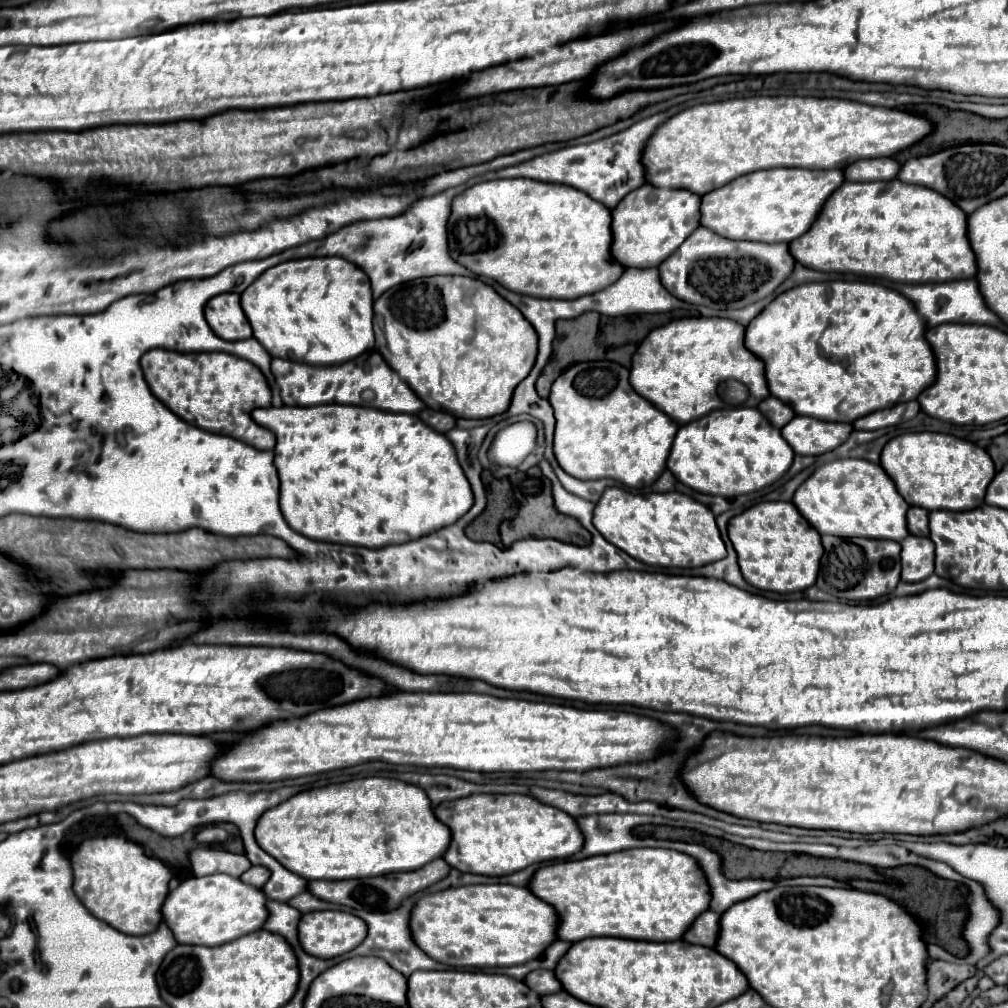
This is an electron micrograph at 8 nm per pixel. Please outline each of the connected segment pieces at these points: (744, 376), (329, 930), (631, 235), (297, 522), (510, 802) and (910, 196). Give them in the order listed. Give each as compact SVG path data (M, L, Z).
M683 318L651 330L649 336L637 346L631 358L629 372L629 384L637 390L637 394L649 400L661 412L665 412L679 426L695 418L703 418L711 410L723 408L723 400L717 394L717 386L729 378L739 380L749 388L751 396L747 400L747 406L757 406L763 398L769 396L763 364L753 358L753 354L743 346L743 326L727 318Z
M307 912L299 920L301 948L315 958L335 958L359 946L367 936L367 926L361 918L339 912Z
M651 184L627 194L611 210L611 256L623 268L653 268L671 256L699 226L699 196Z
M329 404L329 406L309 406L309 408L301 408L301 406L281 406L281 408L257 408L251 412L251 418L271 430L277 438L277 446L275 446L275 466L279 472L279 480L281 480L281 492L279 492L279 506L281 512L287 520L287 524L313 540L323 540L323 542L335 542L335 544L353 544L353 546L365 546L365 548L381 548L381 546L389 546L389 544L403 544L409 542L411 538L421 538L425 534L431 534L431 530L439 530L443 526L449 526L453 522L457 522L471 506L473 506L473 492L469 486L469 480L465 478L459 462L457 462L457 454L453 444L445 438L445 434L435 434L435 430L431 430L429 426L423 426L423 422L419 422L417 416L411 414L391 414L391 412L383 412L383 410L375 410L375 408L361 408L361 406L341 406L341 404Z
M475 794L433 808L435 816L451 830L451 844L443 860L459 872L505 876L547 860L563 860L583 846L577 822L533 796L525 794Z
M891 180L891 182L843 182L843 186L839 186L839 190L835 190L835 194L831 194L831 198L827 198L827 202L823 204L823 208L821 208L815 224L809 228L809 232L805 232L801 238L797 238L789 244L789 252L805 268L813 268L813 270L821 270L821 272L841 272L841 274L851 272L857 276L885 278L885 280L903 282L903 284L905 282L911 282L911 284L949 282L949 280L959 280L959 278L973 278L977 274L975 254L973 254L969 240L967 240L967 216L953 202L947 202L947 198L943 198L941 194L935 194L935 190L927 190L923 186L901 184L899 180Z

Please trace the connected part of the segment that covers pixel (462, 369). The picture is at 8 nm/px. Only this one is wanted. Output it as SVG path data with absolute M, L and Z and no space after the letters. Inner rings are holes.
M431 276L431 278L417 278L417 280L399 284L399 286L391 288L391 290L383 292L375 300L375 338L377 338L375 350L381 352L381 356L385 358L385 362L403 378L403 382L407 382L411 386L411 390L425 402L425 406L431 408L431 410L445 410L445 412L453 414L455 418L491 418L491 416L503 414L509 408L509 404L511 404L511 394L513 394L515 386L529 374L531 366L535 364L535 354L537 354L535 330L523 318L523 314L519 314L519 310L515 310L515 306L511 306L505 298L501 298L491 286L483 284L481 280L469 278L469 276Z

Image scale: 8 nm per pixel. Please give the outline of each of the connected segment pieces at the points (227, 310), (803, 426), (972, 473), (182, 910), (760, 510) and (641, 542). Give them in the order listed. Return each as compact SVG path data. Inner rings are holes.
M219 294L205 306L205 320L211 330L223 340L251 338L251 326L241 310L239 294Z
M795 416L787 426L781 428L781 434L795 454L819 456L843 444L851 434L851 424L823 422L811 416Z
M909 432L893 438L881 452L881 466L895 482L897 492L907 504L926 510L979 508L983 504L985 490L995 476L993 460L983 448L937 432Z
M227 874L187 878L167 894L163 902L163 922L171 926L177 944L219 946L263 928L267 920L265 900L259 888L247 886L239 878Z
M761 502L729 520L729 540L739 556L745 580L771 592L799 592L815 584L823 556L819 532L799 514L791 502Z
M607 488L595 504L593 524L607 542L647 566L697 568L727 554L713 512L681 492L633 494L623 488Z

